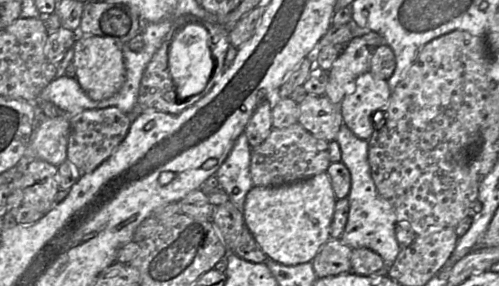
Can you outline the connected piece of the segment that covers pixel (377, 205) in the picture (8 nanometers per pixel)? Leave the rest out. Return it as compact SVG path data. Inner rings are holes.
M342 123L336 137L341 148L341 162L351 175L351 187L347 196L349 214L344 232L340 239L352 249L369 248L378 253L390 268L402 249L396 239L395 227L398 222L389 202L378 192L371 175L368 161L368 140L360 139Z

